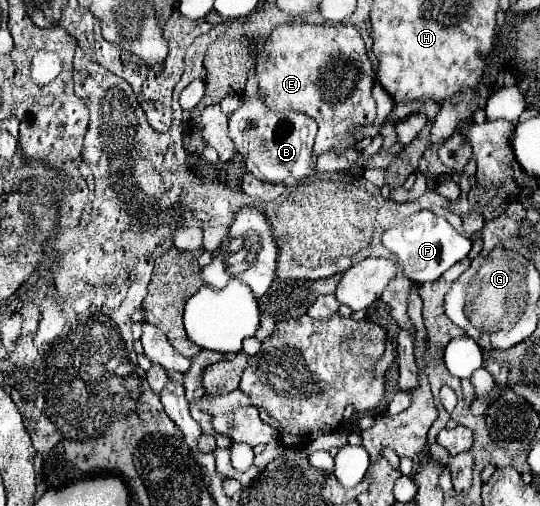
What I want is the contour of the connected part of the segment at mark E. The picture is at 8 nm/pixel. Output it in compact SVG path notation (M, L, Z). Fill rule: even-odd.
M285 23L271 31L269 39L263 45L263 51L257 57L257 77L259 91L267 107L271 109L293 109L309 115L317 121L317 153L345 149L345 139L349 129L357 125L371 125L375 121L375 99L371 97L373 87L373 67L367 59L365 43L357 27L349 23L335 25L311 25L311 23Z

